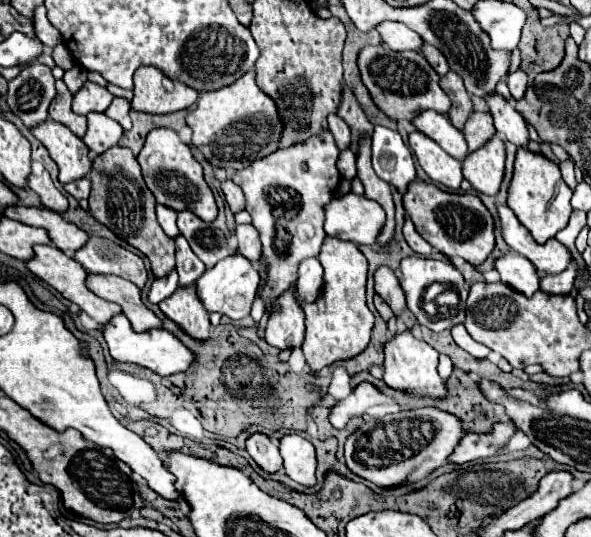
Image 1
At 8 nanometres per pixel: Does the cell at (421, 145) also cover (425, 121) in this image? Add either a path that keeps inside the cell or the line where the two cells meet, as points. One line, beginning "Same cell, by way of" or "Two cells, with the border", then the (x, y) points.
Two cells, with the border (416, 130), (431, 138), (438, 146), (441, 146), (448, 152), (452, 158), (462, 161)

